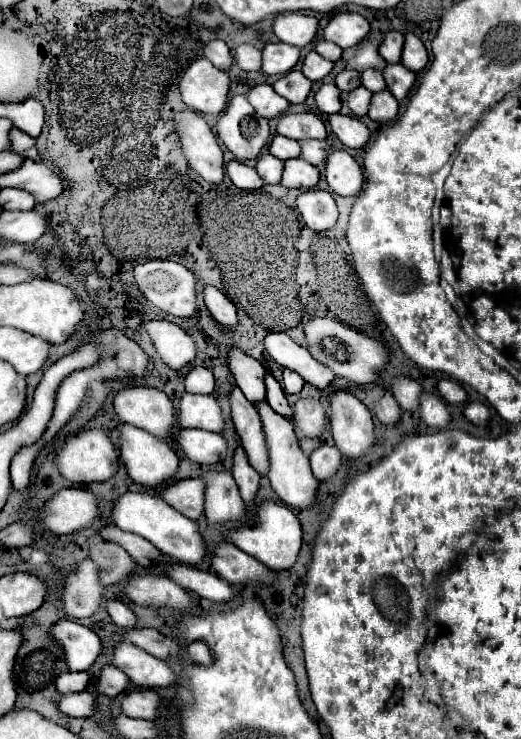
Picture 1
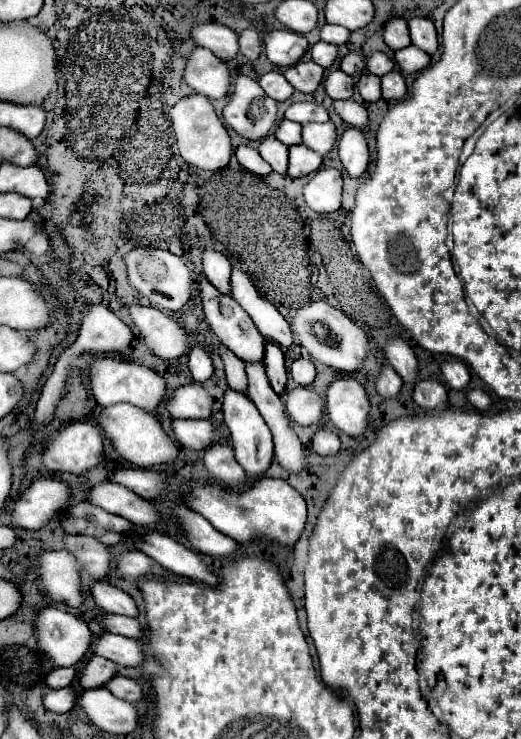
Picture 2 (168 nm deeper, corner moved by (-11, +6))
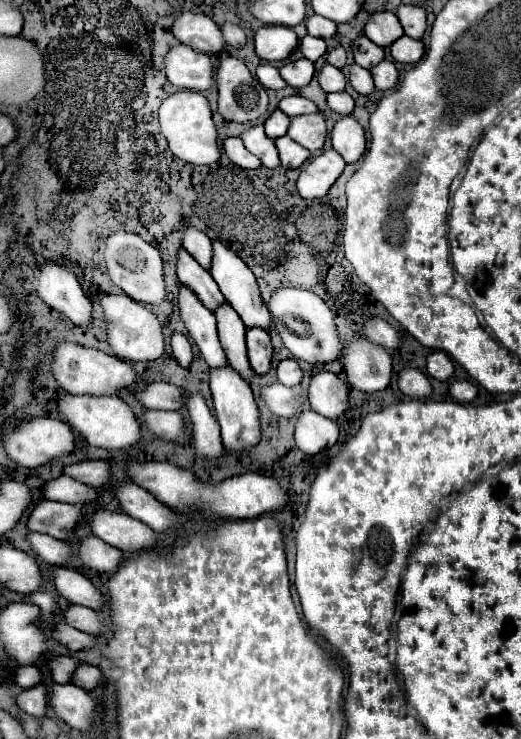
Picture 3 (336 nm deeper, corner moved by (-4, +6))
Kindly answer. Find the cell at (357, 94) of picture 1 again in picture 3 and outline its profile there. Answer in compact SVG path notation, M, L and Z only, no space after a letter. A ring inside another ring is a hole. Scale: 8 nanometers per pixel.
M353 64L351 66L351 72L349 72L349 82L351 86L359 92L359 94L371 94L375 90L373 86L373 78L371 78L371 72Z

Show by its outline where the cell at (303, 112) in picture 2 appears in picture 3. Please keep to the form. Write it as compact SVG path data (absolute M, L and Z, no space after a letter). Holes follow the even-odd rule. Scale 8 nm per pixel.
M289 96L289 98L283 98L279 102L279 108L287 114L287 116L301 116L301 114L311 114L311 112L317 112L317 106L303 98L303 96Z

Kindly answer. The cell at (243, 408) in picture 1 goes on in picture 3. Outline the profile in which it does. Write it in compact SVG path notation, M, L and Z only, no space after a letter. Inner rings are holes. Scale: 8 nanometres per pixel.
M179 284L179 314L205 362L211 368L225 366L227 358L217 338L215 314L207 306L203 306L197 294L193 294L193 290L189 290L189 286L185 284Z

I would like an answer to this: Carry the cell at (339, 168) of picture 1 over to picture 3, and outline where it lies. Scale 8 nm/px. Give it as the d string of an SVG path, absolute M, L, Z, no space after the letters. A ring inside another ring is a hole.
M351 114L341 116L335 122L331 130L331 140L333 148L345 158L347 164L357 162L365 152L365 130Z

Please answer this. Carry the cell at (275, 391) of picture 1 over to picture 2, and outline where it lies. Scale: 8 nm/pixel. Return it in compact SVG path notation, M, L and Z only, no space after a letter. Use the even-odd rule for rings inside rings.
M268 344L266 346L266 354L264 354L264 368L268 374L268 380L274 388L276 394L284 394L286 392L286 366L284 366L284 354L280 350L280 346L276 344Z

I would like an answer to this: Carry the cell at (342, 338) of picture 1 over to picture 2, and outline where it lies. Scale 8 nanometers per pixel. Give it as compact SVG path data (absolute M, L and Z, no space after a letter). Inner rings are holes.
M312 302L310 306L300 308L292 320L292 332L314 360L338 372L358 372L370 354L370 338L364 330L356 326L342 310L336 310L326 302Z

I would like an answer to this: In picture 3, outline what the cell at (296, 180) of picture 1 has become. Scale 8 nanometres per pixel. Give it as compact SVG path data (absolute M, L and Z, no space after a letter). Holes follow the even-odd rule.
M289 136L277 138L275 146L279 150L281 166L285 166L285 168L299 168L309 160L309 150L305 150L301 144L293 142Z

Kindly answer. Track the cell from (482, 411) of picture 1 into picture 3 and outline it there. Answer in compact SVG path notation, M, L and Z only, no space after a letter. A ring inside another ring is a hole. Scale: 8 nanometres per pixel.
M455 380L449 384L449 394L453 400L467 404L477 396L477 388L469 380Z

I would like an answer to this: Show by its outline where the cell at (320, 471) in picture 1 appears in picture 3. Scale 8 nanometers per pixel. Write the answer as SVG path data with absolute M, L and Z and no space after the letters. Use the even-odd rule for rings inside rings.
M315 410L301 412L295 426L295 442L305 454L317 454L323 448L331 448L339 438L337 420L325 418Z

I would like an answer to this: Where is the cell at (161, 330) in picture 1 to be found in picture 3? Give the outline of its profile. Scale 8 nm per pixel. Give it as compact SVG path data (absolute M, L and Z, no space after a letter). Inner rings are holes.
M107 294L101 298L101 306L105 312L105 330L107 344L115 352L115 356L123 360L157 360L163 350L163 332L155 314L143 304L135 302L127 294Z

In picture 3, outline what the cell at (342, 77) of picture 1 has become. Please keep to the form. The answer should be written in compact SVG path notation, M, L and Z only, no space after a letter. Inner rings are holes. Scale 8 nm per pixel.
M337 46L333 48L329 54L327 54L327 62L337 66L337 68L343 68L345 66L345 60L347 60L347 54L345 54L345 48L343 46Z

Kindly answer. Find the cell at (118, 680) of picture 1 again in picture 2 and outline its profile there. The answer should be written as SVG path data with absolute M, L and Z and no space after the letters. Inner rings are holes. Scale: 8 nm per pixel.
M92 656L86 668L80 672L80 684L84 688L100 688L108 678L114 678L118 674L118 666L114 662L108 662L106 658Z

